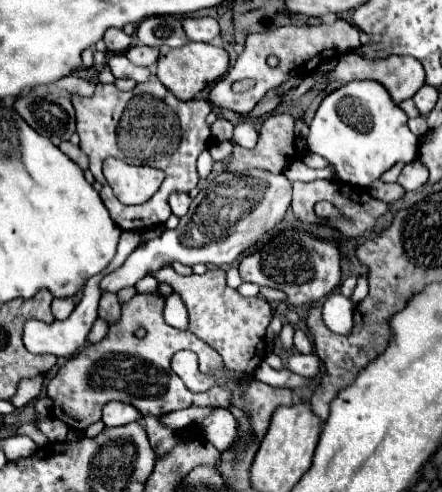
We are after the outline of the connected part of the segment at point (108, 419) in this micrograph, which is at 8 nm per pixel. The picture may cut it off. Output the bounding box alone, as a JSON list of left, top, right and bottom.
[102,402,142,426]

